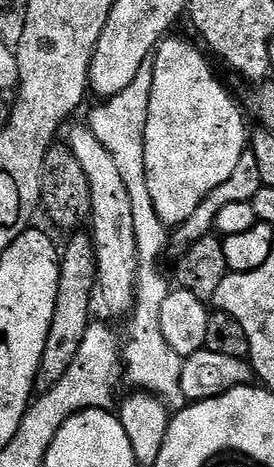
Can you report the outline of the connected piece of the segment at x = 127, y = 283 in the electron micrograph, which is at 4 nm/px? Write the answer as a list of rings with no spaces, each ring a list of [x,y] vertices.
[[[87,124],[75,125],[67,130],[69,133],[66,148],[78,159],[78,163],[82,163],[82,171],[86,171],[86,179],[90,183],[92,200],[90,230],[92,229],[93,241],[91,244],[96,251],[98,293],[99,296],[104,296],[118,312],[128,315],[136,303],[136,276],[140,270],[130,191],[126,191],[126,183],[114,164],[114,155],[110,155],[110,151],[106,151],[106,147],[98,143],[94,131],[88,128]]]

